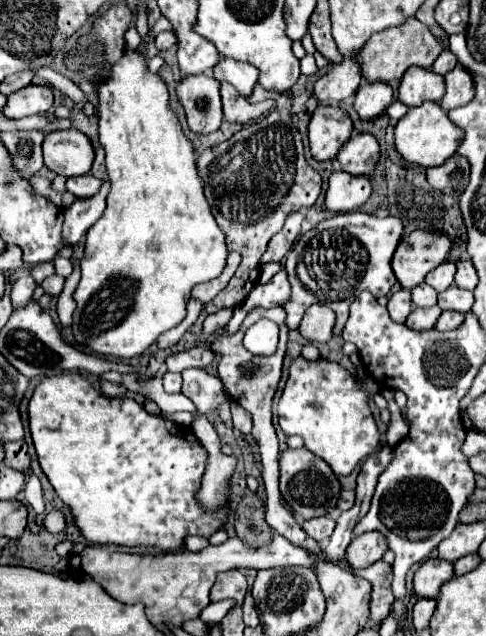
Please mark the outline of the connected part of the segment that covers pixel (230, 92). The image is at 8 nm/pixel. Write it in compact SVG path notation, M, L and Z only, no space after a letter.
M221 83L221 99L223 99L223 115L231 123L249 123L263 115L265 111L273 108L273 101L263 101L263 103L249 103L245 97L241 97L233 85Z

